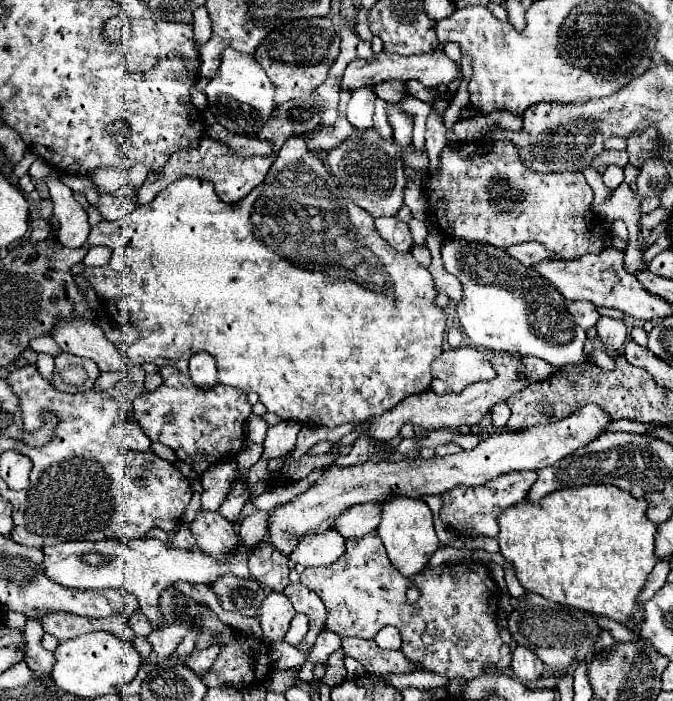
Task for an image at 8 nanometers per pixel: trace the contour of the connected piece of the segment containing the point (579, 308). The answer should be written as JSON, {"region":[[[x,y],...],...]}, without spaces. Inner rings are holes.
{"region":[[[567,302],[567,310],[575,318],[575,322],[585,330],[597,324],[599,312],[591,302]]]}

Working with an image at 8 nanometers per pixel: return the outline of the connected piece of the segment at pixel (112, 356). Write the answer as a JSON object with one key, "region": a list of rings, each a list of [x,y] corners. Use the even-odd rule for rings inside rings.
{"region":[[[61,318],[53,326],[51,336],[63,352],[93,360],[101,372],[117,372],[125,362],[125,356],[103,336],[103,330],[95,320]]]}

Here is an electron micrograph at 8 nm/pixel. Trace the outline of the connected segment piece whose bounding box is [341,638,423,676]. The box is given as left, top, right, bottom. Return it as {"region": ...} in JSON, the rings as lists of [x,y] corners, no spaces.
{"region":[[[345,638],[343,640],[345,656],[355,658],[369,674],[389,676],[389,674],[411,674],[423,670],[421,664],[411,662],[401,654],[401,650],[381,650],[375,640],[361,638]]]}

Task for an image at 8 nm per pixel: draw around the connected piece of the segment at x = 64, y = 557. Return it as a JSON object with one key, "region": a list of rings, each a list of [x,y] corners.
{"region":[[[139,538],[127,542],[103,540],[103,542],[63,542],[57,546],[43,548],[43,570],[45,576],[65,588],[73,590],[103,590],[103,588],[125,588],[133,592],[141,604],[141,612],[149,618],[153,630],[159,629],[163,616],[159,610],[159,594],[173,586],[177,580],[185,580],[191,584],[211,584],[221,574],[233,574],[239,578],[250,577],[247,560],[253,550],[247,546],[239,546],[225,564],[217,564],[211,556],[201,550],[185,550],[185,548],[169,548],[169,542],[161,542],[159,538]]]}

